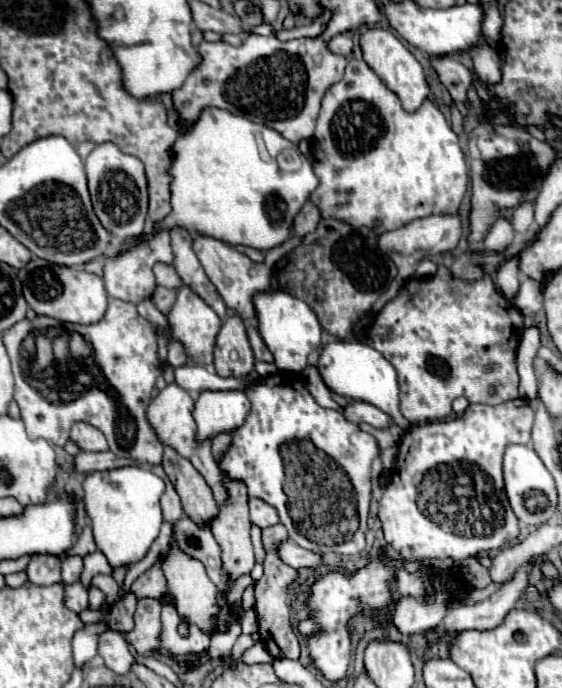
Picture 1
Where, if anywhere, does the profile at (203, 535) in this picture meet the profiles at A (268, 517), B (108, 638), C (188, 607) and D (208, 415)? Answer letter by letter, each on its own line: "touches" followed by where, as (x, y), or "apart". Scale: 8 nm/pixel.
A: apart
B: apart
C: touches (197, 560)
D: apart

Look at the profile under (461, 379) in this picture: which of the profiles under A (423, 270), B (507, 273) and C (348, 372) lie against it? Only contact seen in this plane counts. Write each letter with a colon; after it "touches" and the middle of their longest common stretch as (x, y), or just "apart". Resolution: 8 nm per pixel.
A: touches (428, 276)
B: touches (499, 289)
C: touches (396, 377)

